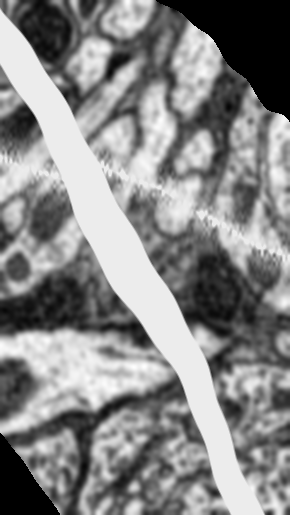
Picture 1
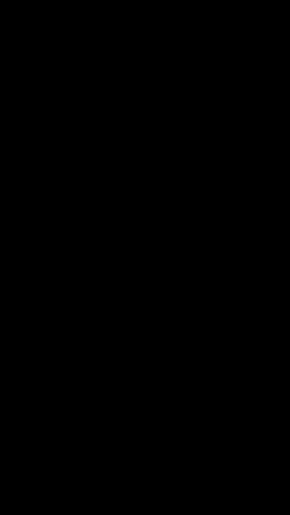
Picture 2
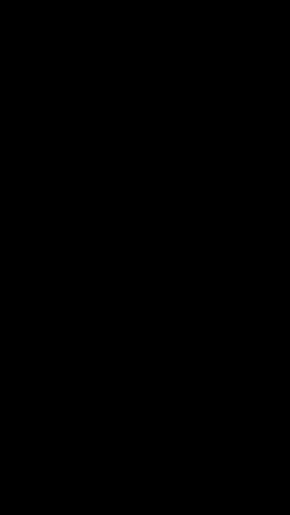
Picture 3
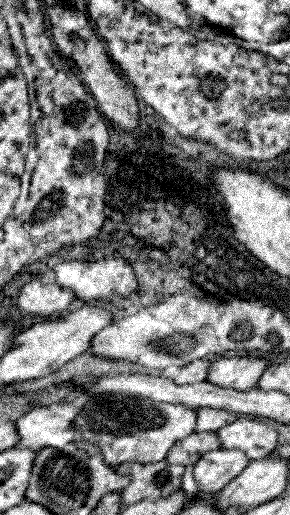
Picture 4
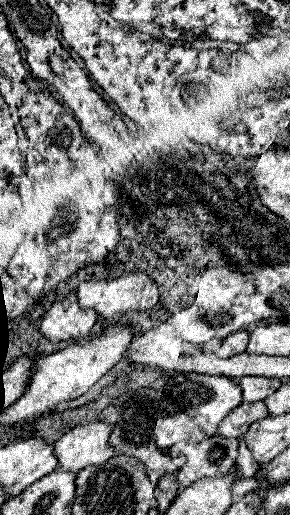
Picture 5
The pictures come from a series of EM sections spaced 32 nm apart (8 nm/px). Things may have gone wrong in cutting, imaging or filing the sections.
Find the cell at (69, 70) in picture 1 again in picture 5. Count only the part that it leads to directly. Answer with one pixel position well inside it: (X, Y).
(88, 444)

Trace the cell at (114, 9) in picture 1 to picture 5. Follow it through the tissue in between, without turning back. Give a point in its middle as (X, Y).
(18, 464)

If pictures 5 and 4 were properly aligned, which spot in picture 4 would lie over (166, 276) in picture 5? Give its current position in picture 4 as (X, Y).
(147, 269)

